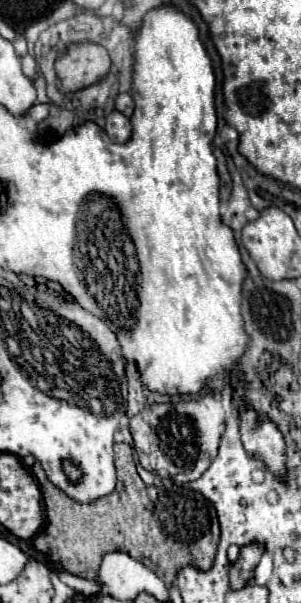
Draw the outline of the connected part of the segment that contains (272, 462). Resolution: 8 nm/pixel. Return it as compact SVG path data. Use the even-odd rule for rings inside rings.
M245 410L241 414L241 436L247 452L257 454L275 474L285 472L285 442L273 422L255 424L255 412Z

